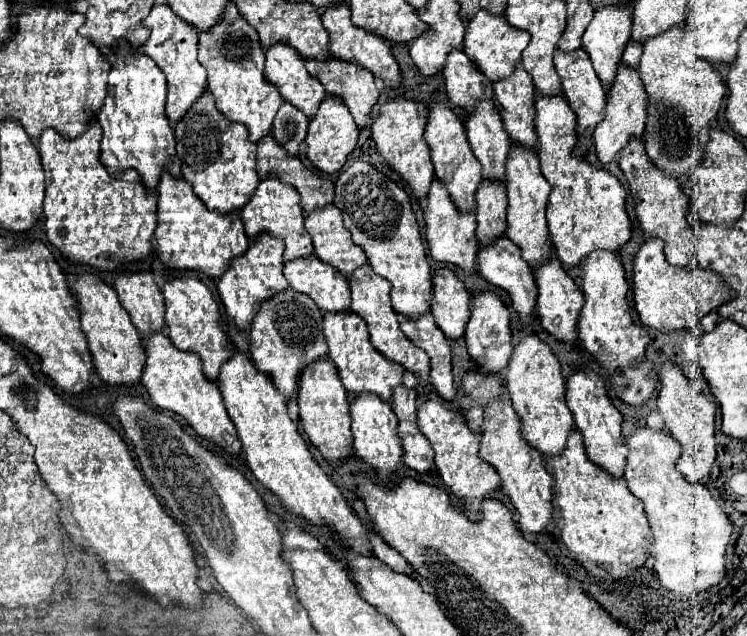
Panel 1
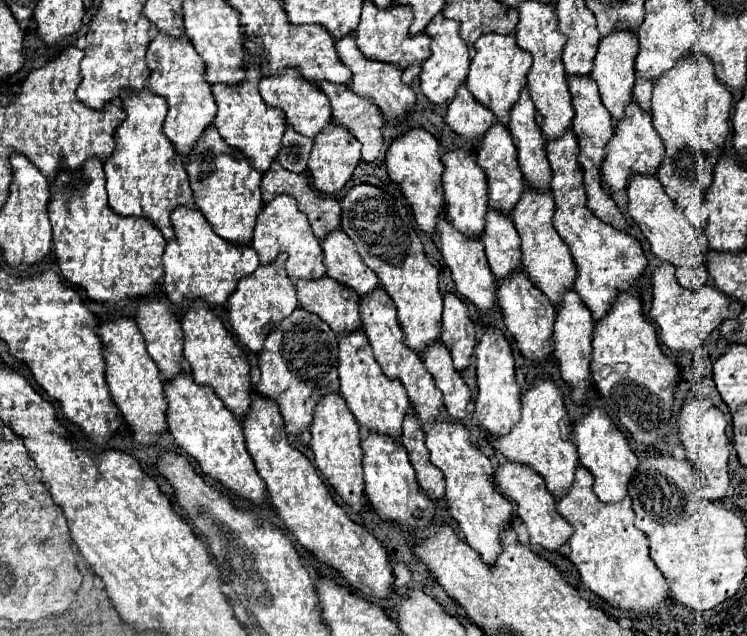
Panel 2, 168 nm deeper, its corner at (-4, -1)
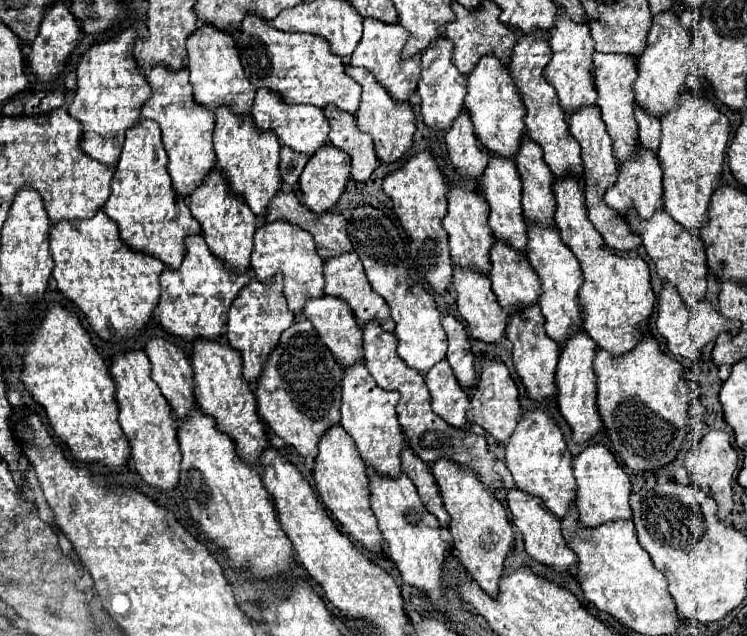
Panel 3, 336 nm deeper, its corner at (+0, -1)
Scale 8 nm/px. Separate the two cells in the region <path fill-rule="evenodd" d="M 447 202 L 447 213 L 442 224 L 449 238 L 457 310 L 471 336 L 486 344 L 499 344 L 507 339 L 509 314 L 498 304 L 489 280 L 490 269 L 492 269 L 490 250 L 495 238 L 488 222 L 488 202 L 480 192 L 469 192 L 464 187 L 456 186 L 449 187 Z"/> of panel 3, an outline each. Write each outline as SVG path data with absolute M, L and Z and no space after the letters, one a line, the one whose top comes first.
M449 187L447 193L447 213L442 222L449 238L449 249L453 267L474 270L489 276L492 269L490 250L494 245L494 235L489 226L488 202L480 192L469 192L464 187Z
M454 267L453 287L457 294L457 310L471 336L486 344L499 344L507 339L509 314L498 304L496 294L491 288L489 276L480 275L474 270Z

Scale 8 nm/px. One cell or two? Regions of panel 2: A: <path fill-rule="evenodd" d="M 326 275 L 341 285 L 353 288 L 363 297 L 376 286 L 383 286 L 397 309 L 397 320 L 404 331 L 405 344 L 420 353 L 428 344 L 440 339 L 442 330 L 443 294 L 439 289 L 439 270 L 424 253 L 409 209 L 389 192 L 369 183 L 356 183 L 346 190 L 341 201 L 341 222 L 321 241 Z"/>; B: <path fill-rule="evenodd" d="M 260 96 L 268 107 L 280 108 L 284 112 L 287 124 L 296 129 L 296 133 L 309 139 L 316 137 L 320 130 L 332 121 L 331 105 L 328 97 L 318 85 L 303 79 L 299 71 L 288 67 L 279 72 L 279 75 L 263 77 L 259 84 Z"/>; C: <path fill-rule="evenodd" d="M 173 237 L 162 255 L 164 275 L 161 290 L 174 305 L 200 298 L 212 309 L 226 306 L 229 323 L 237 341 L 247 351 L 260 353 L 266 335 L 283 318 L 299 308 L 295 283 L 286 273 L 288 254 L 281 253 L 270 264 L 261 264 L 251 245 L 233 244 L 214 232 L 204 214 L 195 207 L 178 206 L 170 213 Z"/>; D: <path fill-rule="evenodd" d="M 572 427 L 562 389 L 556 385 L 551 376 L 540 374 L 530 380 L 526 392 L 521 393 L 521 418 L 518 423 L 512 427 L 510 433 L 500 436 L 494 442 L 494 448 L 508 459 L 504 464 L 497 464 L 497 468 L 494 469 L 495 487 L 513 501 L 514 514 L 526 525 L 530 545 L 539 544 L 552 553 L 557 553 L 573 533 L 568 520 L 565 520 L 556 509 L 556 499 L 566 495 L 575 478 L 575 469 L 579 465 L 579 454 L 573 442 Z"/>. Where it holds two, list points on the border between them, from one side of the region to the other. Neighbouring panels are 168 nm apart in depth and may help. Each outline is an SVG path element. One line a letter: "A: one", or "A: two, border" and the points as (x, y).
A: two, border (339, 226), (355, 245), (360, 258), (377, 276), (379, 284)
B: one
C: two, border (260, 263), (237, 282), (226, 298), (226, 305)
D: two, border (508, 460), (514, 459), (530, 466), (544, 481), (548, 491), (555, 499)

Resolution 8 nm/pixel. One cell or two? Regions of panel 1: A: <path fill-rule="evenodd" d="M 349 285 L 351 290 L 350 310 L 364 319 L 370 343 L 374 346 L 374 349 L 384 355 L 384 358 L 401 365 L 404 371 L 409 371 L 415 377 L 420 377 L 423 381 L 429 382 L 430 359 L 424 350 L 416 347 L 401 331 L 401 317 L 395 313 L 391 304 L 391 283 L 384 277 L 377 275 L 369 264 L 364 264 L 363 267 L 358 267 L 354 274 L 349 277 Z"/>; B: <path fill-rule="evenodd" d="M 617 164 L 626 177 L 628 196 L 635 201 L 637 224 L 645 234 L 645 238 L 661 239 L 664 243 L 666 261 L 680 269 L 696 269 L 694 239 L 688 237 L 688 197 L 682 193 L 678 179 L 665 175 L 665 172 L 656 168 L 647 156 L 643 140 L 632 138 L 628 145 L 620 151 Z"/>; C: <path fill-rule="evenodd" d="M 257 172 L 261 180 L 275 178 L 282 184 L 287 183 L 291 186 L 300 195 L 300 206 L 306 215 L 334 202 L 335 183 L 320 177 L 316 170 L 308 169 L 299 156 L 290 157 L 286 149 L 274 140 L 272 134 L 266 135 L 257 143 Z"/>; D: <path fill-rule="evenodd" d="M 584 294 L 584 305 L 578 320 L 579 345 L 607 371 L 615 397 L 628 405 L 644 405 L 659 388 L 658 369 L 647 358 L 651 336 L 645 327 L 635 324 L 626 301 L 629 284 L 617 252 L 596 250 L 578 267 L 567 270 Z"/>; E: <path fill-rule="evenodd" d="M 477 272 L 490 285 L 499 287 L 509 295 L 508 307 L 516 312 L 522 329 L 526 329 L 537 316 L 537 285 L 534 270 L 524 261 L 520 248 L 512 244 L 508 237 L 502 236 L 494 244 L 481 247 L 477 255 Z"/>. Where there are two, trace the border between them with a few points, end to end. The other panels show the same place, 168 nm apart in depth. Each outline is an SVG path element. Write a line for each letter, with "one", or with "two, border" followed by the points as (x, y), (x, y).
A: one
B: one
C: one
D: one
E: one

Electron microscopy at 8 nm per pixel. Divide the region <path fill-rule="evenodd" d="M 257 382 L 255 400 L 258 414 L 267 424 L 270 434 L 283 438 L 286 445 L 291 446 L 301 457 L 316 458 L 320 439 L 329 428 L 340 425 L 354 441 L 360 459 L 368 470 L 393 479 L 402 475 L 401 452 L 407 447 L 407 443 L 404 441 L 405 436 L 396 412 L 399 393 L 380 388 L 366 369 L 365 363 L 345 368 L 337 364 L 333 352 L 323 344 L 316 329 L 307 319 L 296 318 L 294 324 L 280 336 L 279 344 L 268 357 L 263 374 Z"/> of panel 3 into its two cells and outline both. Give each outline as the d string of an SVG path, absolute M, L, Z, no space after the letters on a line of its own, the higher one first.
M296 318L280 336L279 344L268 357L263 374L257 380L257 410L270 434L283 438L286 445L301 457L316 458L320 439L329 428L340 424L343 369L336 363L333 352L323 344L314 326L305 318Z
M365 363L353 364L353 366L345 367L343 371L339 425L354 441L360 459L364 461L368 470L397 479L403 473L401 452L407 447L396 412L400 395L398 392L380 388L372 379Z

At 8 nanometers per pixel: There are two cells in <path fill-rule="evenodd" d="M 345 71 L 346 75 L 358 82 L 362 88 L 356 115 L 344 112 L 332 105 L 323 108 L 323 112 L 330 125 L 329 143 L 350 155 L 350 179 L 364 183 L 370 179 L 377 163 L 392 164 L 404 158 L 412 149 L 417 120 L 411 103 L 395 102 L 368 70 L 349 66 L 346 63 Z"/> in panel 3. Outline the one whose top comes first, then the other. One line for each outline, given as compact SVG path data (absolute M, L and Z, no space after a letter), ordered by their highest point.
M346 63L345 71L346 75L358 82L362 88L359 108L355 115L356 125L360 131L368 133L372 137L379 163L392 164L401 160L412 149L417 129L417 120L411 103L395 102L385 88L376 82L374 75L364 68L349 66Z
M332 105L323 108L323 112L330 125L329 143L350 155L350 179L367 182L379 163L372 137L358 129L355 115Z

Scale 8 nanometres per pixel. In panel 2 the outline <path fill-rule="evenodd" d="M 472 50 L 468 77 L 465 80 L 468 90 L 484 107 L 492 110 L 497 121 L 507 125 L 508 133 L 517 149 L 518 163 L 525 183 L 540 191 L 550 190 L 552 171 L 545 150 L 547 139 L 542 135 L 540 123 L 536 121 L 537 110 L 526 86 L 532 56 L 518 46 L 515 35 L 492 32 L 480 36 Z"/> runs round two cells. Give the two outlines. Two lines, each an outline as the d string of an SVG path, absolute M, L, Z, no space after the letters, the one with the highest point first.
M487 32L472 47L472 57L465 80L468 90L484 107L490 108L497 121L507 125L510 107L519 100L521 90L527 85L527 75L533 58L516 43L515 35Z
M525 86L521 90L519 100L510 107L507 130L516 146L518 163L525 178L525 183L540 189L540 191L547 191L550 190L552 171L545 150L547 139L542 135L540 123L536 121L536 112L528 87Z

